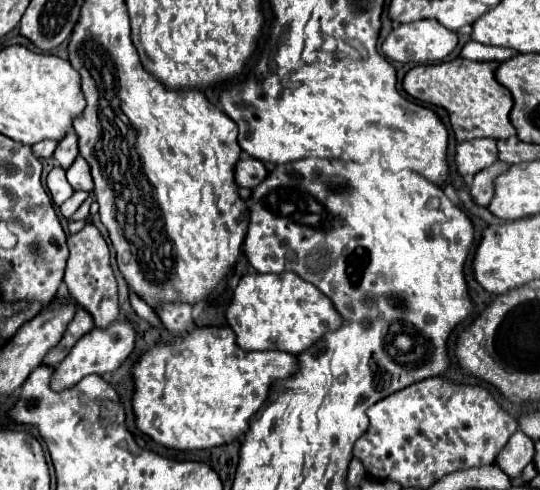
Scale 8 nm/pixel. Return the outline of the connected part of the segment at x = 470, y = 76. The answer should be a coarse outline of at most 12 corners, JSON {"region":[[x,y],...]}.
{"region":[[417,65],[403,89],[449,111],[457,141],[515,135],[499,65]]}

